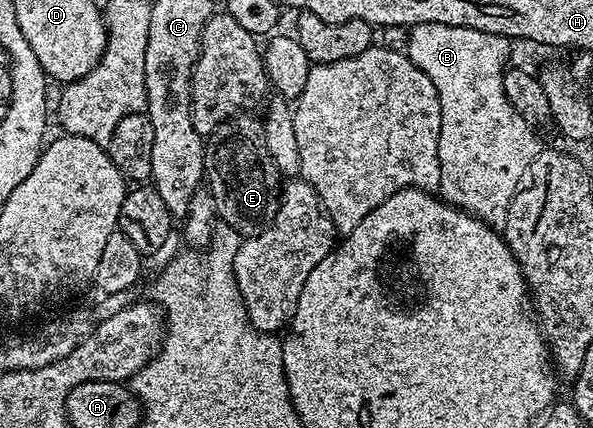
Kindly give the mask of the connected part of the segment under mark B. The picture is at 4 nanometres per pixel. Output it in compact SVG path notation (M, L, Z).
M421 23L410 26L405 52L409 60L437 87L441 99L441 139L439 140L439 162L441 183L437 193L448 205L455 205L469 215L481 219L489 228L501 231L505 219L509 219L509 203L521 183L521 175L533 163L541 151L541 144L535 138L536 130L521 119L521 115L505 99L503 70L508 68L507 56L511 53L512 42L485 31L469 27L457 27L445 23Z

